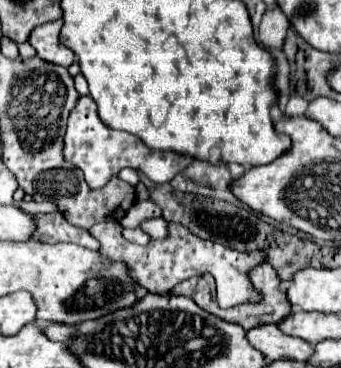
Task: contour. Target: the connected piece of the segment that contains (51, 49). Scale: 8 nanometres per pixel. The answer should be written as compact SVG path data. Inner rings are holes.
M55 20L55 22L47 22L43 26L37 26L37 30L31 32L29 44L35 48L37 56L43 58L45 62L67 68L75 62L75 54L59 42L61 26L63 26L63 20Z

